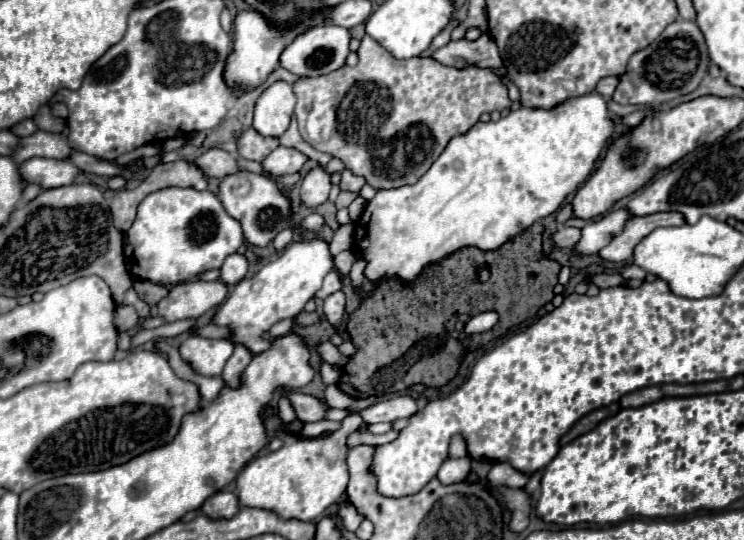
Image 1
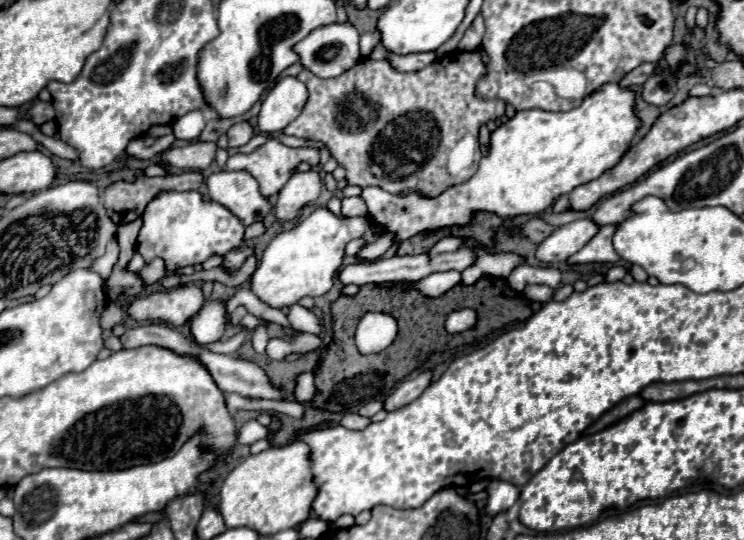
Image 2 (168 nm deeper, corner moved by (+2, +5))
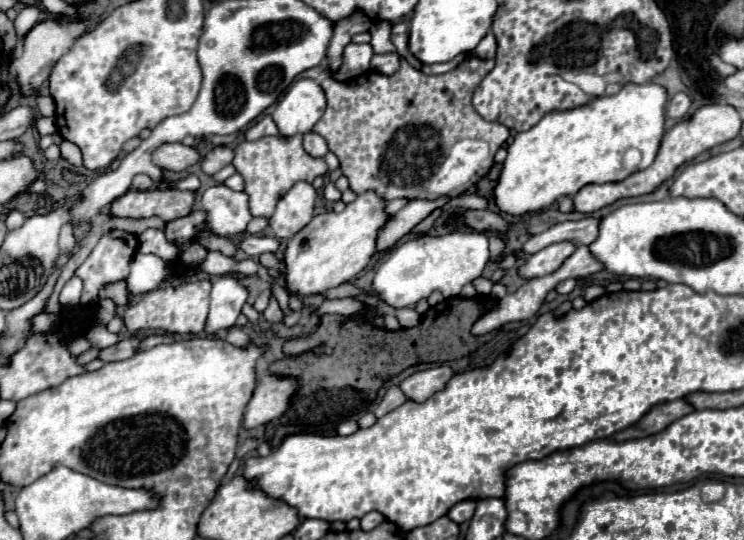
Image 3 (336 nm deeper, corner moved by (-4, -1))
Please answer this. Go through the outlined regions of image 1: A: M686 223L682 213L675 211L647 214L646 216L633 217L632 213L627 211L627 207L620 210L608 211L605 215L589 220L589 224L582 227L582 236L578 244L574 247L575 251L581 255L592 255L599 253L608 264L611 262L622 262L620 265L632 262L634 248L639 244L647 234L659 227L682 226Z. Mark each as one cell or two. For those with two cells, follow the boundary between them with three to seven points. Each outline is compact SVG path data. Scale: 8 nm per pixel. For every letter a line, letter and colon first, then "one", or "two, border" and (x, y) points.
A: two, border (632, 217), (625, 222), (622, 229), (599, 252)

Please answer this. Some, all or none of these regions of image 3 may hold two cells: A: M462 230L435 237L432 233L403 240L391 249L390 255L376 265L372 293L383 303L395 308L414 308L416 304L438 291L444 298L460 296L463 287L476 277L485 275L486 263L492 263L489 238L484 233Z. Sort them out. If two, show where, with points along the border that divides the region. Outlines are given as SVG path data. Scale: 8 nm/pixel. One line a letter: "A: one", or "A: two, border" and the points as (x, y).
A: one

